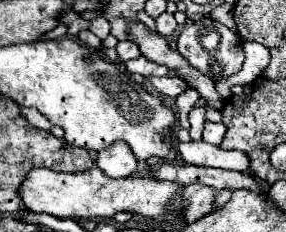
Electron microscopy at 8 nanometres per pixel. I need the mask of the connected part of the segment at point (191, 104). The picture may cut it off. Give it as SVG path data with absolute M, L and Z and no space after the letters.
M187 88L179 97L176 99L176 107L179 113L179 125L181 128L189 130L190 123L188 120L189 112L195 107L199 99L197 91Z

